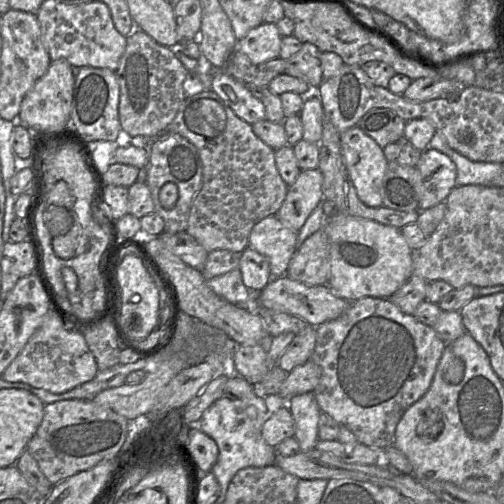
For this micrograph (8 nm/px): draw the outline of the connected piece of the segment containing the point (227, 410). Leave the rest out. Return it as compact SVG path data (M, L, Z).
M260 392L237 400L221 397L203 412L198 428L211 437L219 449L218 459L211 471L219 483L221 499L226 498L229 484L239 470L275 464L277 451L263 438L263 426L271 413L286 405L286 401L280 394L263 396Z

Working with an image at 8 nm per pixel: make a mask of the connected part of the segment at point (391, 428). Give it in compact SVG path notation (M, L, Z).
M362 298L349 303L346 311L337 319L324 322L316 327L316 345L311 360L321 368L321 379L313 394L321 412L331 416L339 425L347 427L360 444L377 450L385 450L393 446L397 424L405 411L428 391L445 347L446 343L432 327L421 323L414 315L404 314L390 299Z

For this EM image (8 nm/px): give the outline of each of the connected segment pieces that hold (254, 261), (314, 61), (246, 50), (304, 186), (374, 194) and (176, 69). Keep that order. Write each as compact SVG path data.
M249 246L241 252L238 268L252 293L260 293L272 279L267 258Z
M303 43L301 49L286 60L285 74L305 81L316 90L323 81L320 50L311 43Z
M262 22L237 41L241 50L252 64L261 64L279 57L282 36L275 23Z
M320 169L301 170L295 182L288 187L286 198L277 217L299 231L317 205L323 201L323 175Z
M358 126L340 133L348 178L367 206L383 205L383 179L388 161L383 148Z
M136 28L126 37L125 51L115 73L119 83L118 115L122 130L134 138L154 139L162 134L186 98L183 82L188 71L176 51L160 45Z

